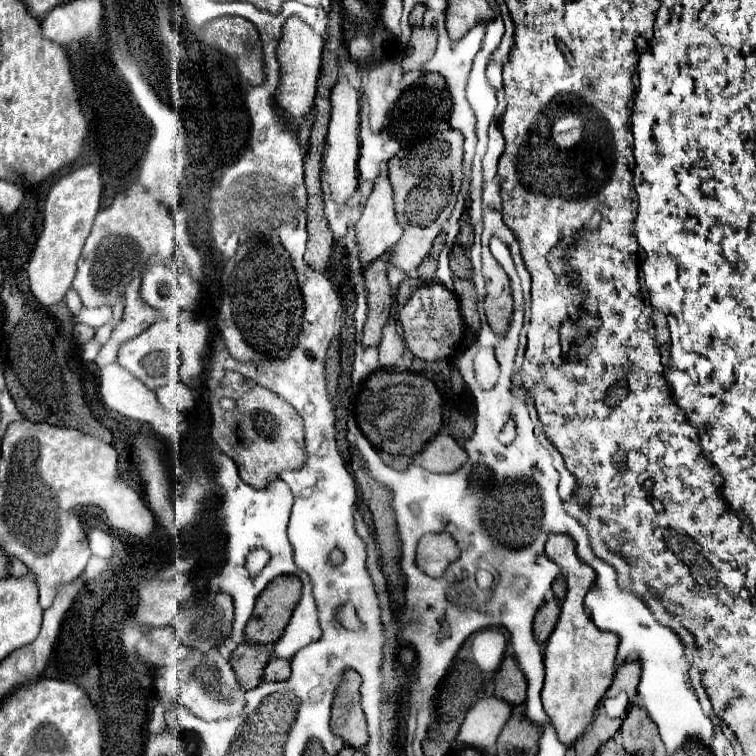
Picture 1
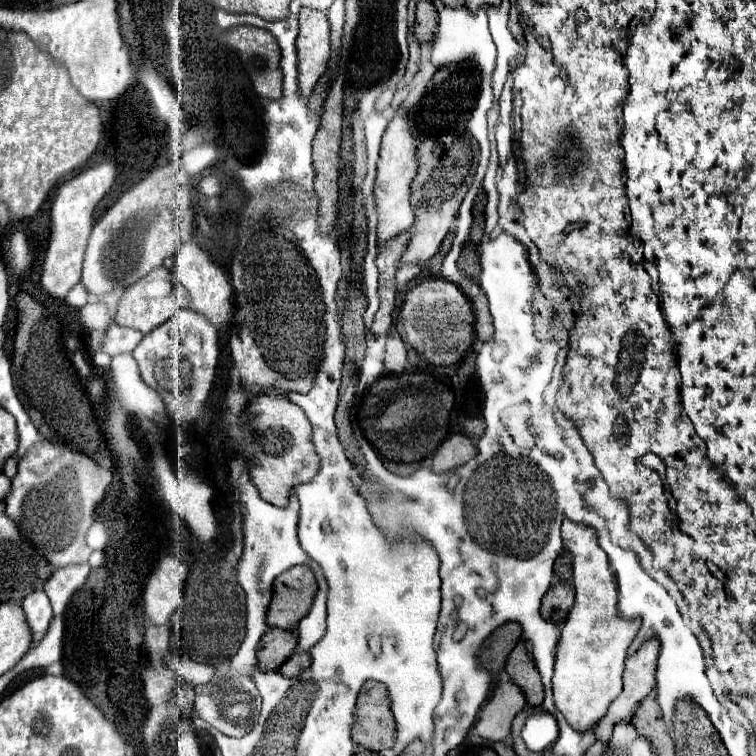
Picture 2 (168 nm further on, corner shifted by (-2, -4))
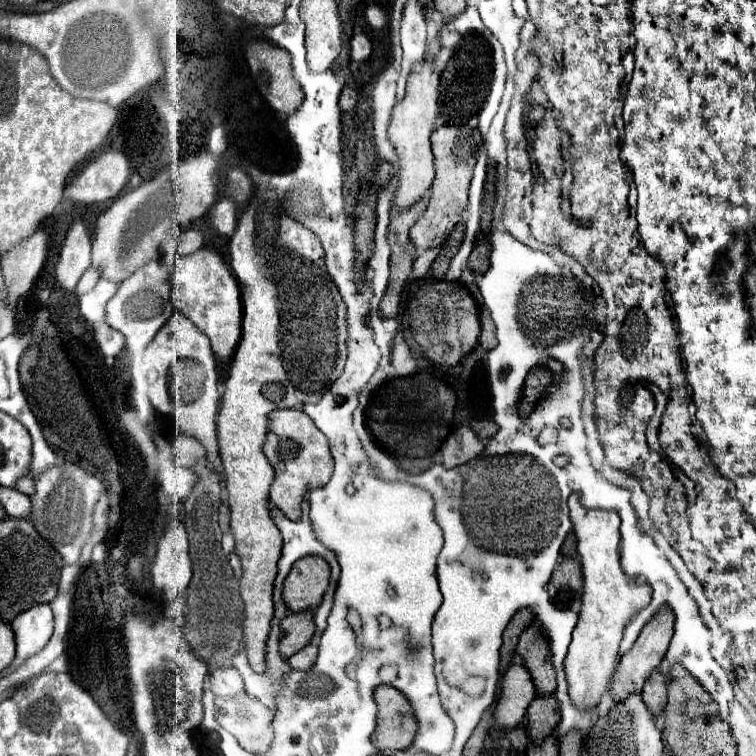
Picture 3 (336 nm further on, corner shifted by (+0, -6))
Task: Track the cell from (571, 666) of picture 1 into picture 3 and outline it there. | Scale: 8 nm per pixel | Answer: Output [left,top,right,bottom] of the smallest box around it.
[563,494,651,710]

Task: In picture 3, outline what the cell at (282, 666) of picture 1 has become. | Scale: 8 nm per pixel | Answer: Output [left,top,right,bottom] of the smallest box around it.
[287,644,317,670]

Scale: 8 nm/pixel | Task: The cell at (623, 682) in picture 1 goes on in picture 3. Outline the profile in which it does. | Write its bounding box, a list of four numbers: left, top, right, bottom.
[613,608,673,702]

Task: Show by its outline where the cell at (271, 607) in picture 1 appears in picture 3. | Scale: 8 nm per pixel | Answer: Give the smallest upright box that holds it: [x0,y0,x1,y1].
[283,556,329,612]

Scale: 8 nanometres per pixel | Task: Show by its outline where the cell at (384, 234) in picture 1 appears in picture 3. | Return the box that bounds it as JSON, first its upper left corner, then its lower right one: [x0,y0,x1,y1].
[389,62,439,212]

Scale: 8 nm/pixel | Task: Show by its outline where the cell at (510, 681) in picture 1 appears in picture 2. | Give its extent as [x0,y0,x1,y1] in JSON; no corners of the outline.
[505,640,545,708]

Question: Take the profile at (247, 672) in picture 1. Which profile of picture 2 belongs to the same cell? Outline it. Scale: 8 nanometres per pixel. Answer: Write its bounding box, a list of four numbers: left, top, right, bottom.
[259,628,297,670]

